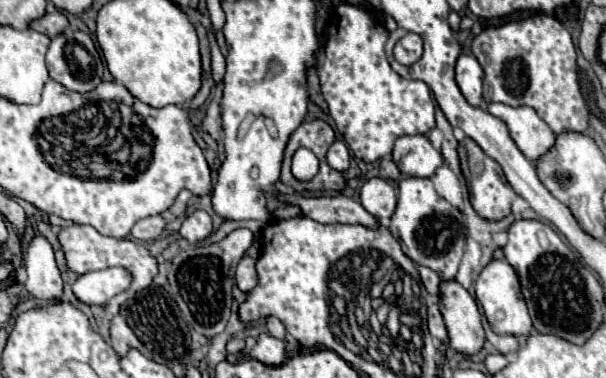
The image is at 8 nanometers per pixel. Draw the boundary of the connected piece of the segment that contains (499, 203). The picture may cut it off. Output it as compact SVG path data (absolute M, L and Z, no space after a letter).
M464 139L460 141L460 147L458 147L458 155L460 155L460 165L462 165L462 173L466 177L466 183L468 183L468 191L470 191L470 203L472 207L480 213L480 217L484 219L502 219L504 215L510 213L510 205L516 197L514 189L510 187L510 183L506 181L504 173L502 173L502 167L490 159L476 141L472 139Z

